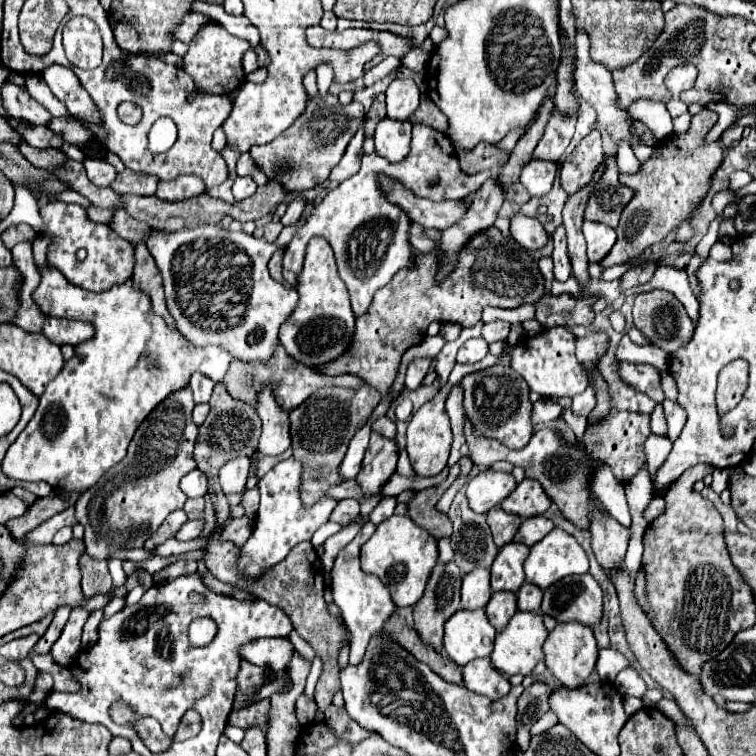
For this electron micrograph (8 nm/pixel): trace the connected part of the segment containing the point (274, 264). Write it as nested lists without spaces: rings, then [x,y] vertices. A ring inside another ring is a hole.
[[[277,249],[277,251],[273,253],[273,257],[271,257],[271,261],[268,263],[268,269],[271,277],[275,277],[275,279],[285,287],[291,287],[291,285],[283,279],[283,273],[281,273],[281,271],[283,271],[283,249]]]

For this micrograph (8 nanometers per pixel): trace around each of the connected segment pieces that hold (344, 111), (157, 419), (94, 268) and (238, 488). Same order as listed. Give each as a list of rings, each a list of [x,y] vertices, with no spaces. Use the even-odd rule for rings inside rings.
[[[317,95],[311,97],[307,113],[303,113],[303,117],[299,117],[299,121],[295,121],[295,125],[291,125],[287,133],[281,133],[267,145],[251,147],[249,153],[257,167],[269,175],[269,179],[283,183],[293,193],[301,193],[327,181],[331,169],[341,161],[351,137],[363,125],[363,117],[365,109],[357,101],[353,101],[351,105],[341,105],[333,95]]]
[[[183,387],[175,393],[171,393],[165,401],[161,401],[151,413],[149,417],[137,427],[135,437],[129,445],[129,453],[127,457],[115,465],[113,469],[109,469],[105,473],[105,481],[99,481],[97,487],[91,487],[89,491],[83,493],[83,501],[81,501],[81,509],[89,517],[85,521],[81,521],[85,525],[85,553],[91,559],[103,561],[109,559],[113,553],[123,551],[123,549],[141,549],[143,543],[155,533],[155,529],[159,529],[159,525],[165,521],[165,517],[171,511],[183,509],[187,495],[181,491],[179,481],[187,471],[195,469],[195,461],[193,461],[193,445],[197,439],[197,425],[191,419],[193,413],[193,397],[191,397],[191,387]]]
[[[53,201],[41,207],[41,219],[45,223],[45,235],[51,239],[47,247],[47,261],[59,269],[73,285],[89,289],[89,291],[109,291],[113,285],[125,283],[131,279],[135,267],[135,247],[121,239],[109,225],[95,223],[89,219],[87,211],[75,203]],[[69,205],[69,207],[59,207]],[[85,249],[87,257],[83,261],[77,259],[77,251]]]
[[[237,457],[235,461],[229,461],[227,465],[221,467],[219,471],[219,483],[225,495],[231,493],[243,493],[247,487],[247,475],[249,475],[249,459],[247,457]]]

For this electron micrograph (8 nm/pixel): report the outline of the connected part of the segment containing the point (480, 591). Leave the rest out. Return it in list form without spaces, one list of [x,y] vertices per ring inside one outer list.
[[[473,569],[463,577],[461,607],[463,609],[485,609],[493,591],[489,585],[489,569]]]

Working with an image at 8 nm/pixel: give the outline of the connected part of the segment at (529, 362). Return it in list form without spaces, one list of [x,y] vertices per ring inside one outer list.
[[[565,327],[543,329],[537,337],[525,337],[523,345],[507,349],[513,353],[511,367],[541,397],[575,397],[587,389],[587,375],[575,359],[575,335]]]

